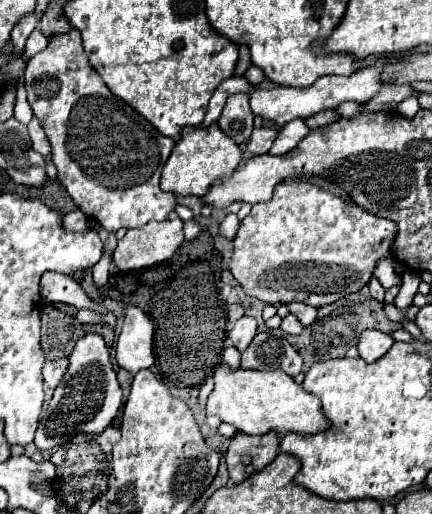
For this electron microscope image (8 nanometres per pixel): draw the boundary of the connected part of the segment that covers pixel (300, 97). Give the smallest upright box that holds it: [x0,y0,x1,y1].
[249,59,389,125]

